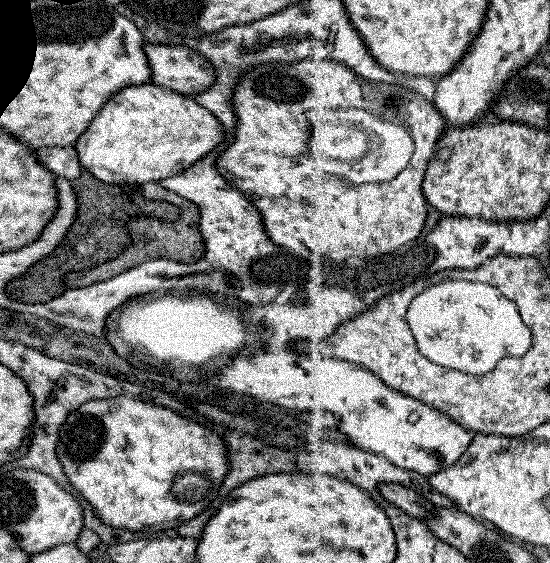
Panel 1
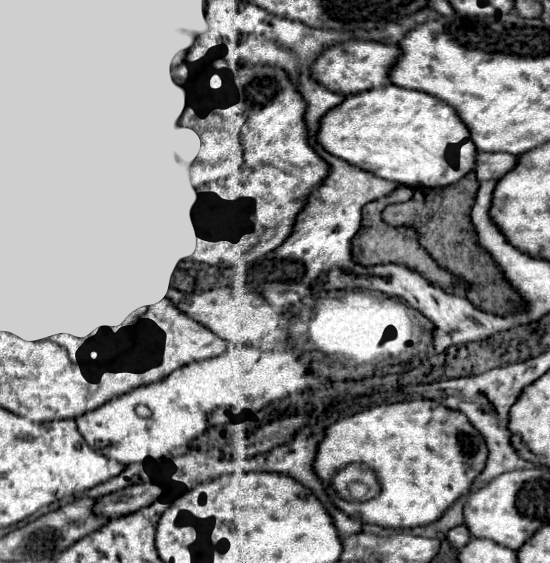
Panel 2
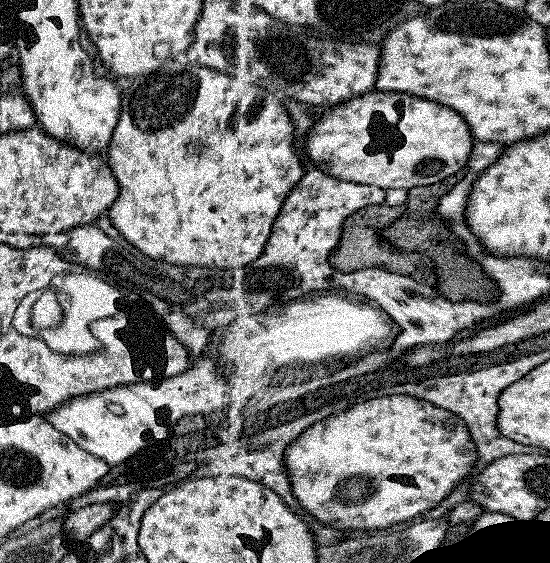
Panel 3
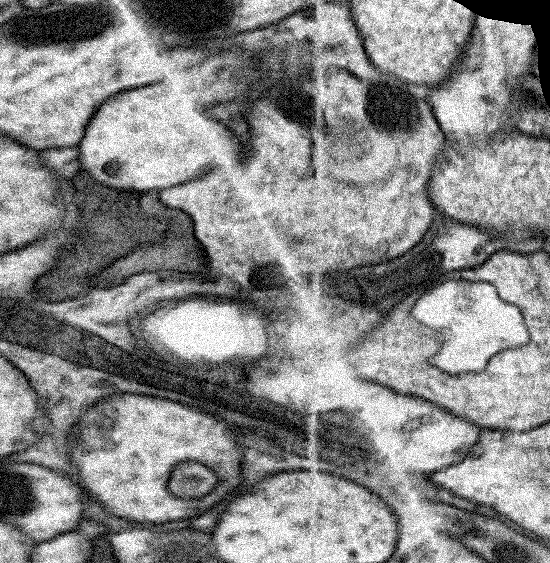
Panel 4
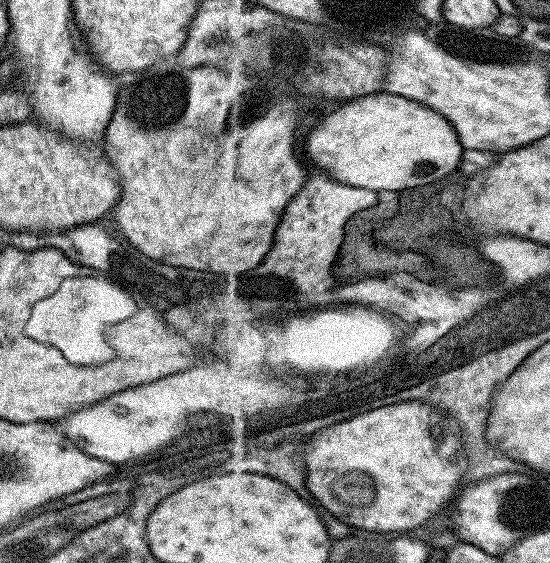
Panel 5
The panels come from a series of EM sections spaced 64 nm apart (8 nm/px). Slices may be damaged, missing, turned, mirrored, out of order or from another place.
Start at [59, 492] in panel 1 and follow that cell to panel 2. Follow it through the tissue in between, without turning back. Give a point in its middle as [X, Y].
[509, 509]

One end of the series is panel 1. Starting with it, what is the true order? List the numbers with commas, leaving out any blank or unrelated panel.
1, 2, 4, 5, 3

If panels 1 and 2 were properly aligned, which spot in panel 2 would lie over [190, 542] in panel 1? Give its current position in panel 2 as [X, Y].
[354, 538]

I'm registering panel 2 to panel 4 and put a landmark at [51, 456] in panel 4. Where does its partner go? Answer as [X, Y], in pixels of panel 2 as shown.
[492, 464]

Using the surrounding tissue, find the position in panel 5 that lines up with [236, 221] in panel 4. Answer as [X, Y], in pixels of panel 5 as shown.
[303, 229]

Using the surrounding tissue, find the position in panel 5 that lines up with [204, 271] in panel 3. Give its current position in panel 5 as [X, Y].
[199, 274]

